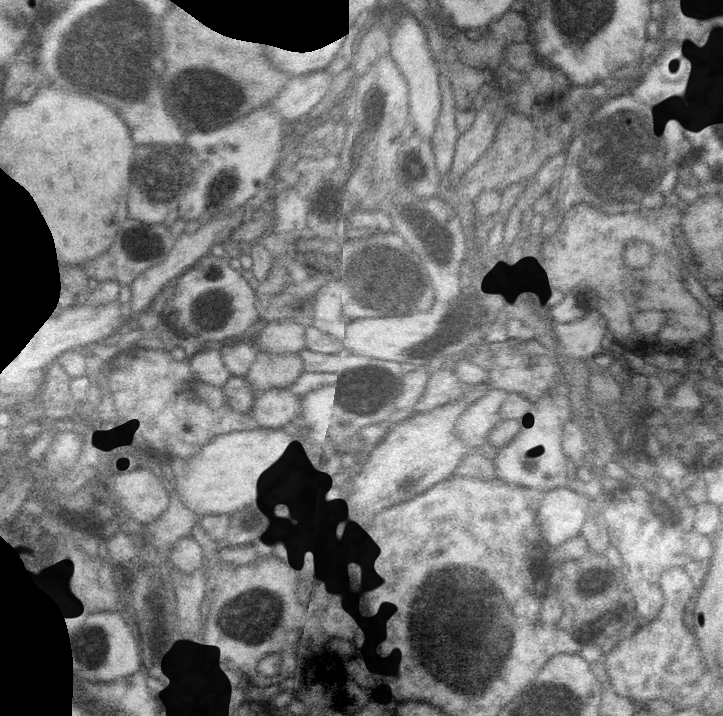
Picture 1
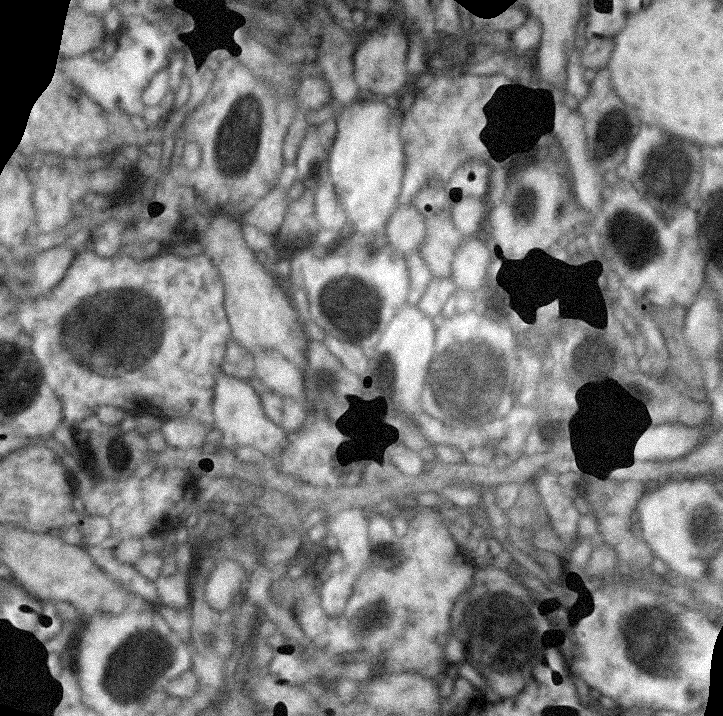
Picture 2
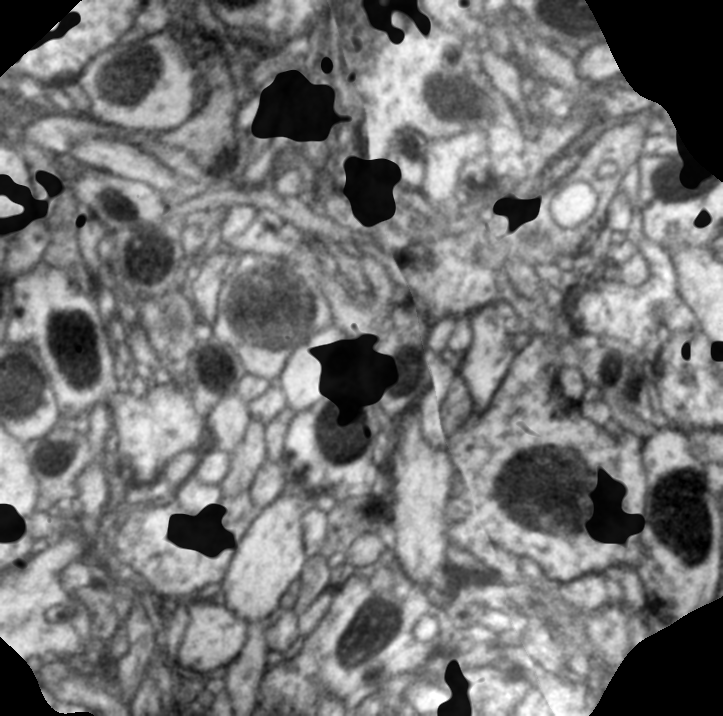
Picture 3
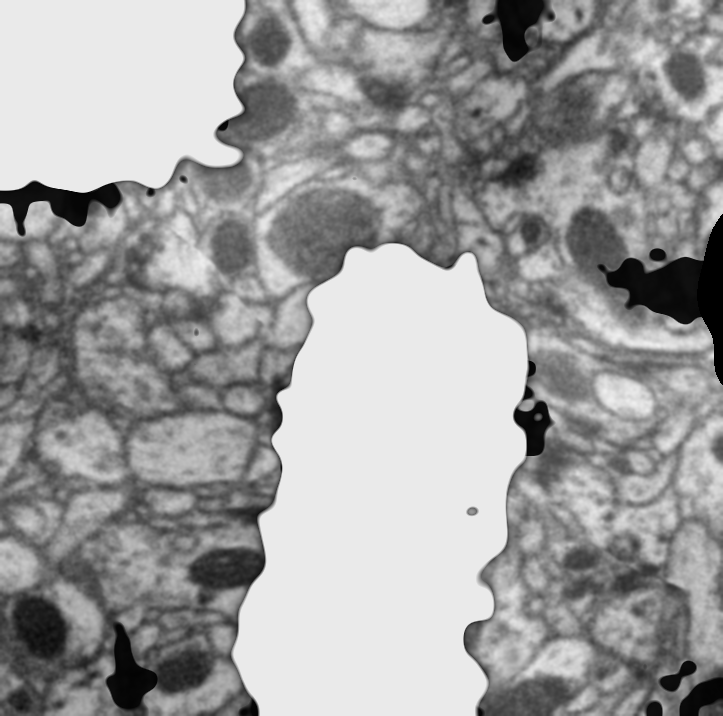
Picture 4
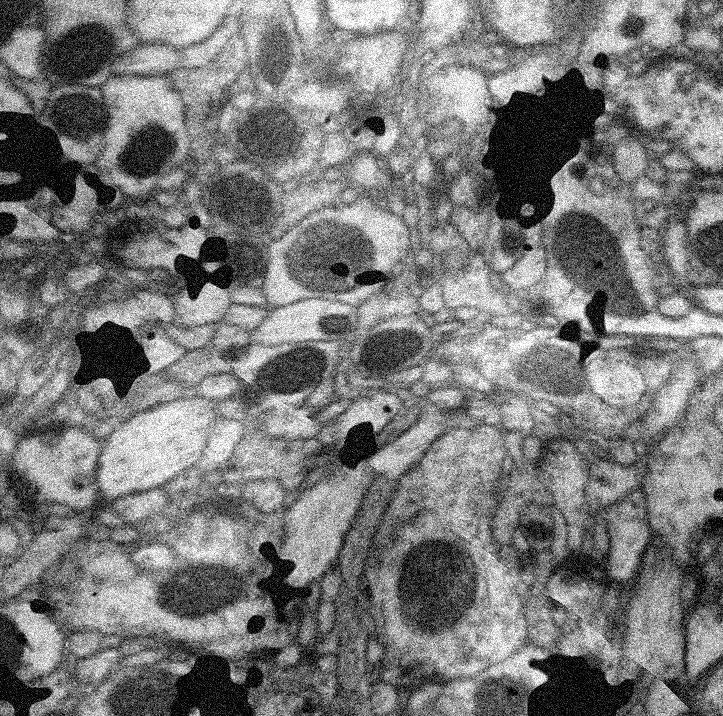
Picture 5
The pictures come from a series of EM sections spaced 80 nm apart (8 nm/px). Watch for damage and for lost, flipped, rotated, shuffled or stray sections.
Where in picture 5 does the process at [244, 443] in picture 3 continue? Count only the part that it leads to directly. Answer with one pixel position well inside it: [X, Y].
[197, 366]

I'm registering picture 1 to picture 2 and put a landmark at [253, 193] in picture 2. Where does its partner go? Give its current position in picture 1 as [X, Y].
[287, 577]

